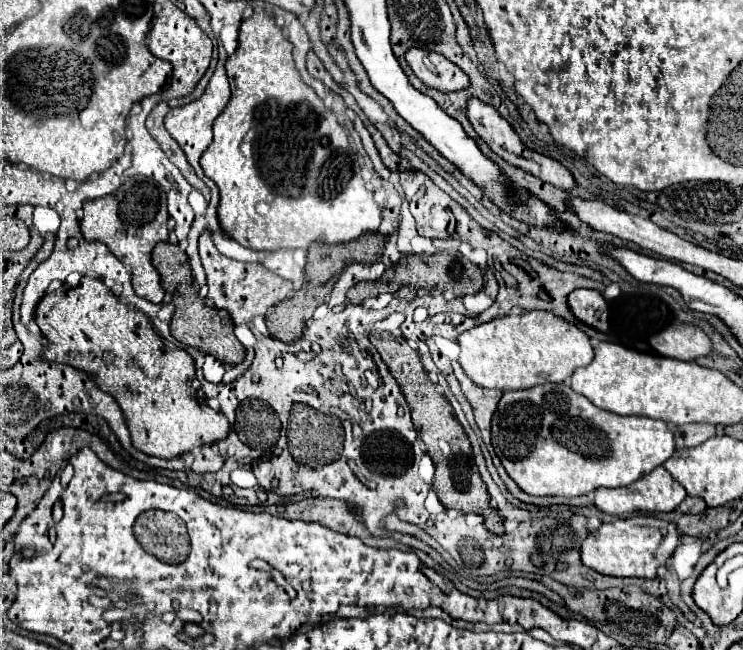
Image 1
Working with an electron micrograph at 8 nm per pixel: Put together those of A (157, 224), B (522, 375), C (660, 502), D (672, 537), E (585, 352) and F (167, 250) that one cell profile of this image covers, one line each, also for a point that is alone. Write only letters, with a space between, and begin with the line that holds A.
A
B E
C
D
F

